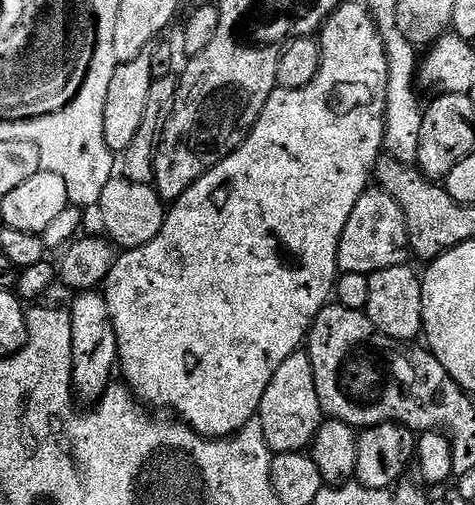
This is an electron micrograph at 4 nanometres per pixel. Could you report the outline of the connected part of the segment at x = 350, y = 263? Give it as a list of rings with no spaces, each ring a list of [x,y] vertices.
[[[367,188],[360,202],[356,202],[352,218],[348,218],[348,226],[344,226],[344,234],[340,238],[339,273],[364,274],[370,277],[373,272],[406,264],[411,256],[410,231],[404,210],[400,210],[396,198],[392,198],[392,194],[388,194],[383,188]]]

